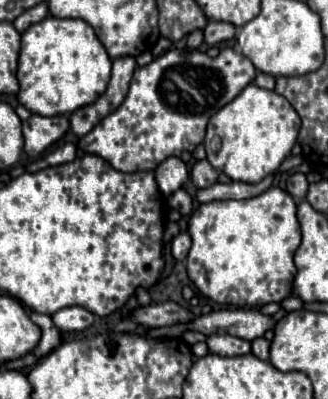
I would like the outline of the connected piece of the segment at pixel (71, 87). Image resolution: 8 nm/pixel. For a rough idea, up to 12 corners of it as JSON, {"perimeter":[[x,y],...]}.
{"perimeter":[[83,19],[21,35],[17,99],[63,115],[93,103],[111,59]]}

